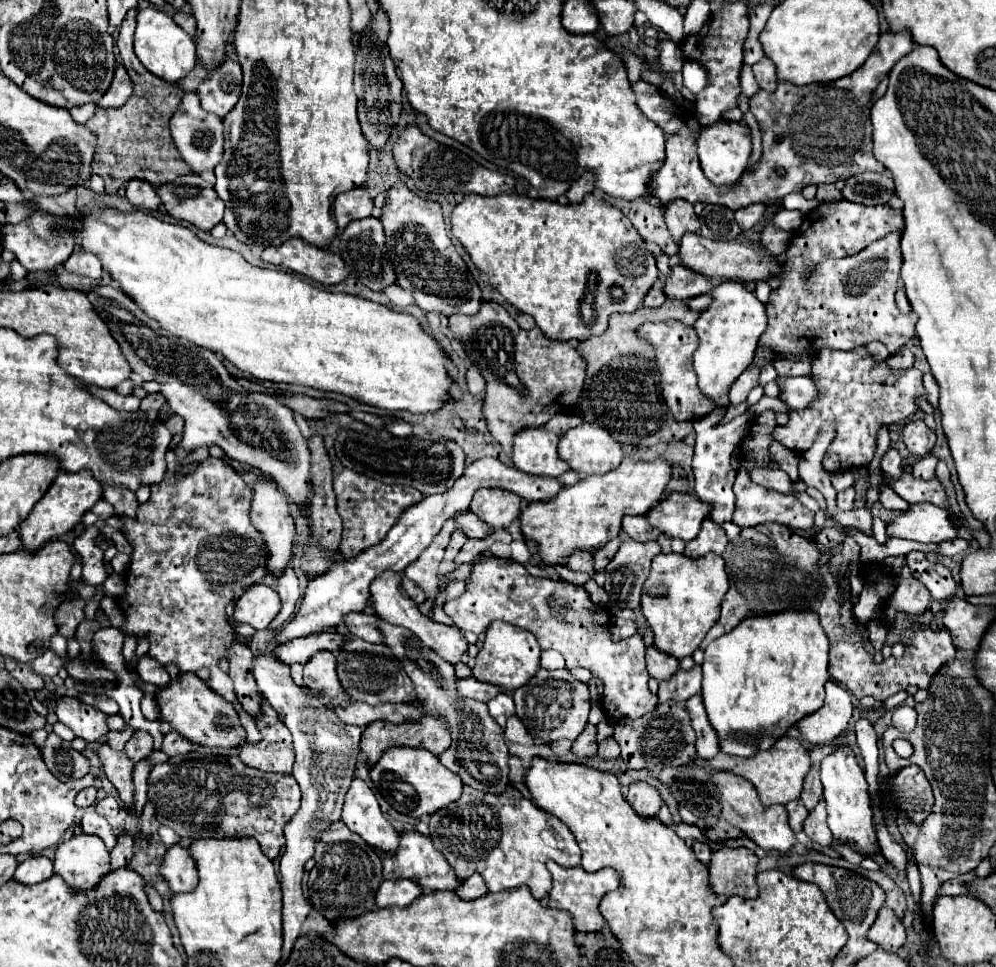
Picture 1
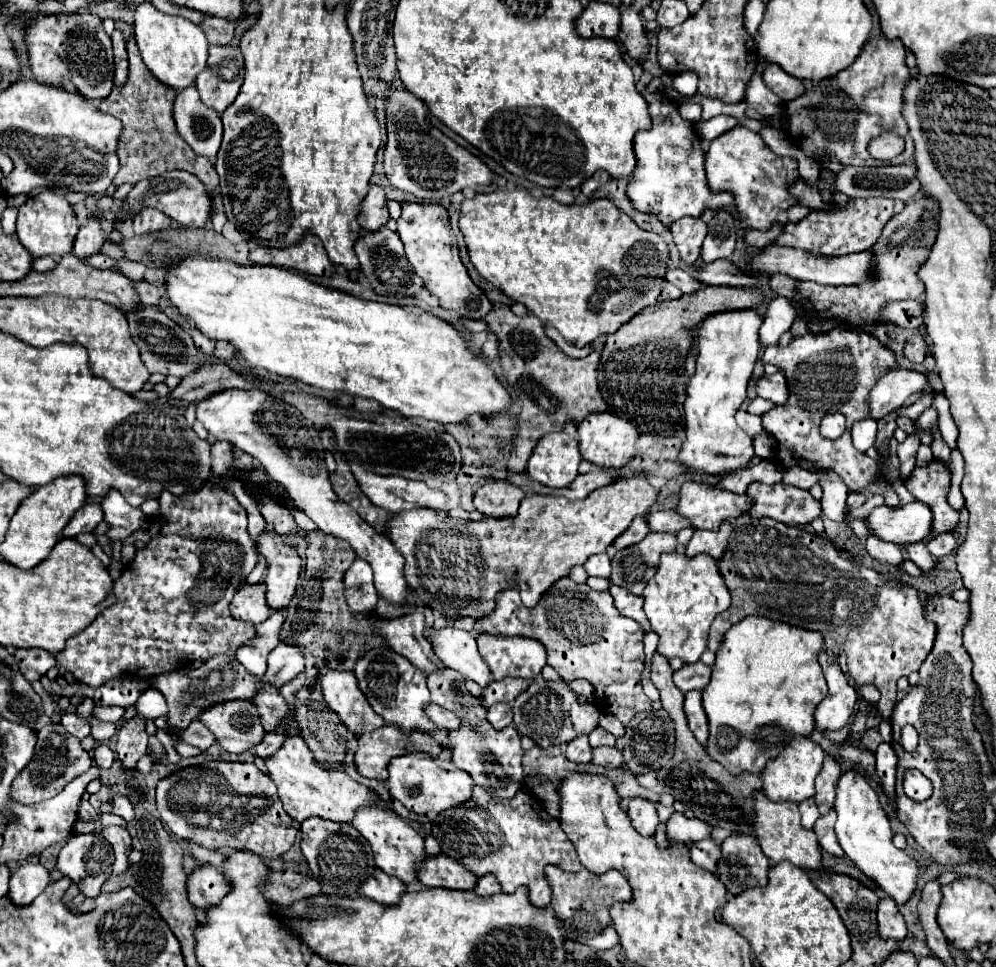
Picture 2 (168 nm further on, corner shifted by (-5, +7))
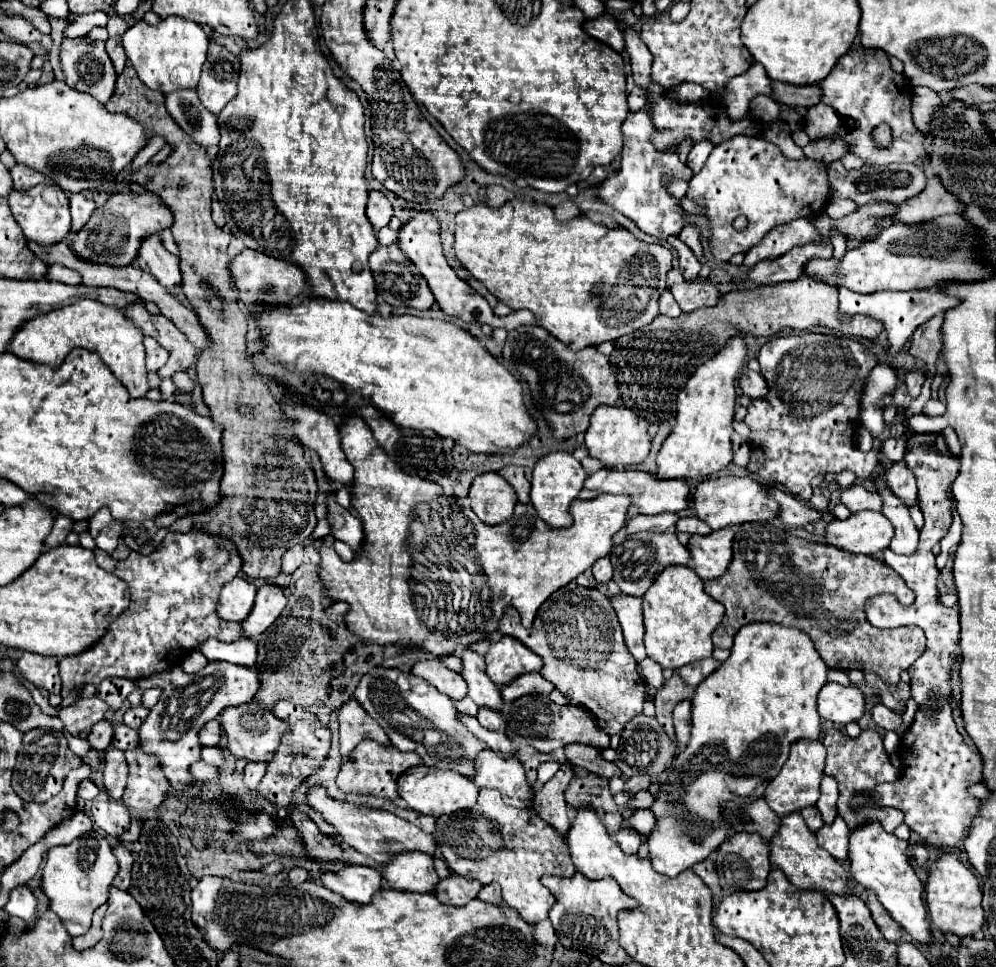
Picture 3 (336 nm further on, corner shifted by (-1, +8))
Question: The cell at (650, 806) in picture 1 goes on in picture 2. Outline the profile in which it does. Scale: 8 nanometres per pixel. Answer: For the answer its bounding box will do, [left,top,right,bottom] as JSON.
[627,796,659,836]

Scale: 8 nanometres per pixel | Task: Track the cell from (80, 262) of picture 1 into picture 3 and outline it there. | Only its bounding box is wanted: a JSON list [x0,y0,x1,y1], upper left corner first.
[69,193,95,233]

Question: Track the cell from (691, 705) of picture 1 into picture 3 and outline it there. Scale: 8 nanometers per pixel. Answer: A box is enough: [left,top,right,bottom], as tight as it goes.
[673,701,691,747]

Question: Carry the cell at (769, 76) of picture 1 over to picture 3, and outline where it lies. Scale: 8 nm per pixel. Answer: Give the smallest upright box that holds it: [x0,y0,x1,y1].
[773,81,823,107]

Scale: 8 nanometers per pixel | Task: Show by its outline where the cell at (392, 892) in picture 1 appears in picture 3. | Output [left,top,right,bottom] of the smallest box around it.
[319,867,381,903]

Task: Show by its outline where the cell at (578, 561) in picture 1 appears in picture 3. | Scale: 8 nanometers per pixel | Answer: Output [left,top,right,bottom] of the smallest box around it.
[591,557,613,583]

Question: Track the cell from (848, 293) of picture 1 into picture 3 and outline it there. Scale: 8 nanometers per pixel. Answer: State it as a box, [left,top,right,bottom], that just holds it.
[895,169,963,225]

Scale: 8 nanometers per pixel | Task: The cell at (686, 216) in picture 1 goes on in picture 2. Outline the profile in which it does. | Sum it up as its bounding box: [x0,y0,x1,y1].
[671,216,707,264]

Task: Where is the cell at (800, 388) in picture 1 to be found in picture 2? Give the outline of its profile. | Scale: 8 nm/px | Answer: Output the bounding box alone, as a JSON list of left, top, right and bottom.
[757,372,789,404]

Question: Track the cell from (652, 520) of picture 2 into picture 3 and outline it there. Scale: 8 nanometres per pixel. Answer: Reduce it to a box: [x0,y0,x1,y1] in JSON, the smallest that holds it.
[677,517,713,535]

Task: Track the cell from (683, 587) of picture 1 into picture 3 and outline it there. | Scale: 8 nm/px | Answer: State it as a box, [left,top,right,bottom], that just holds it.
[643,567,725,669]

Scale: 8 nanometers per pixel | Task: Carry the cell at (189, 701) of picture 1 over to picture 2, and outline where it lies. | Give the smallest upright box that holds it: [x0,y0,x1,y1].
[199,700,265,754]

